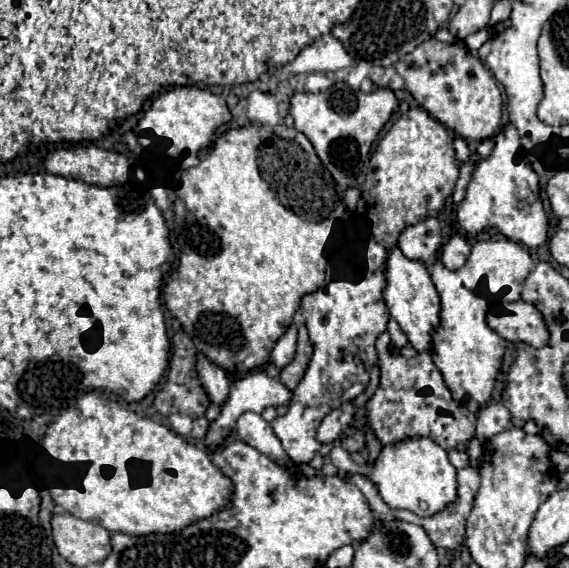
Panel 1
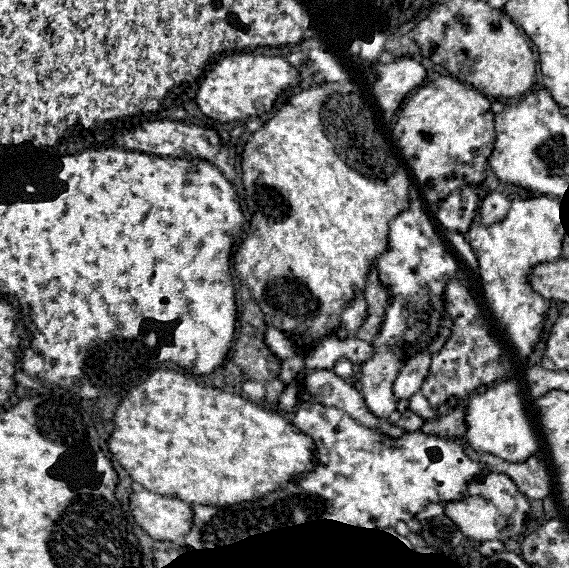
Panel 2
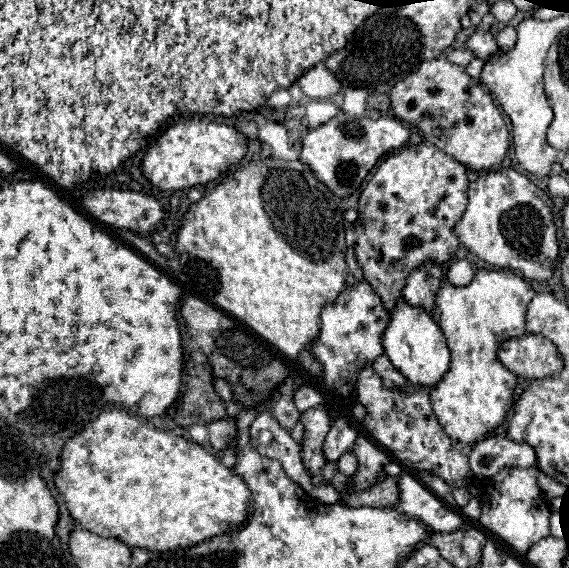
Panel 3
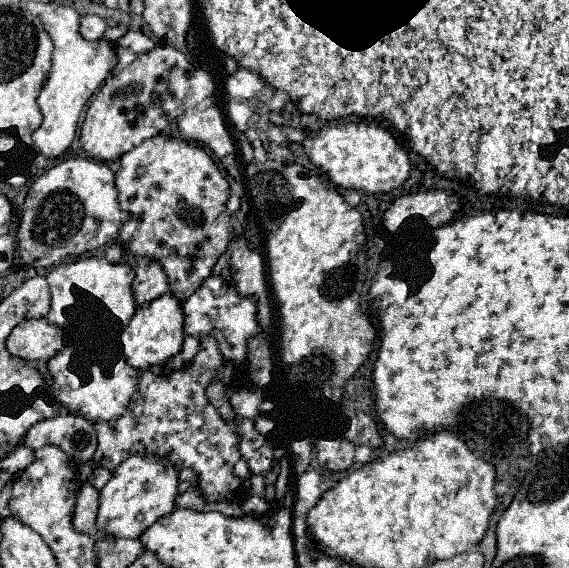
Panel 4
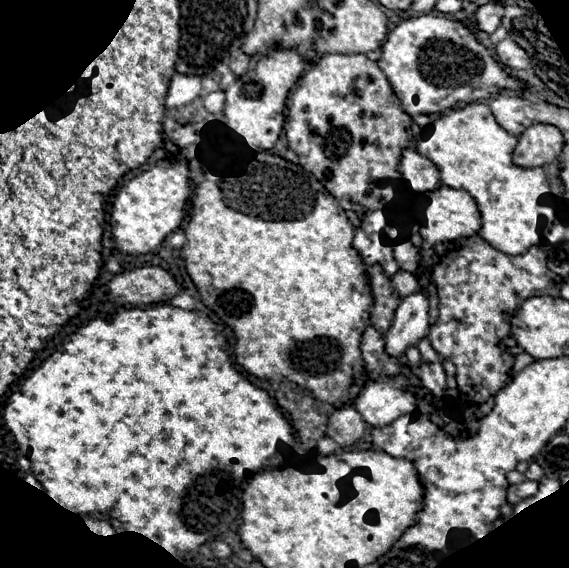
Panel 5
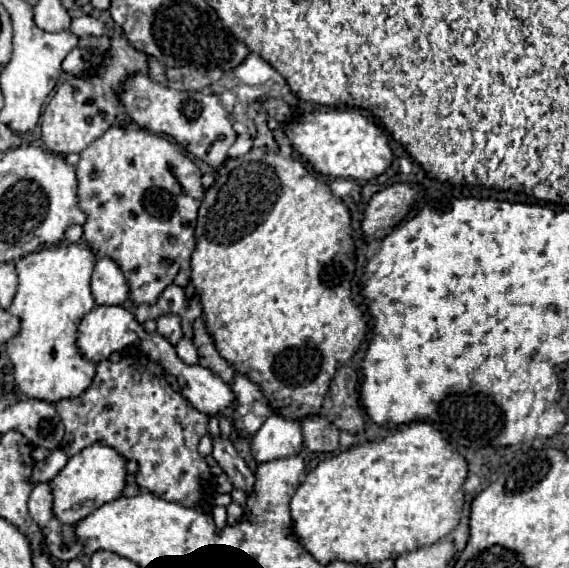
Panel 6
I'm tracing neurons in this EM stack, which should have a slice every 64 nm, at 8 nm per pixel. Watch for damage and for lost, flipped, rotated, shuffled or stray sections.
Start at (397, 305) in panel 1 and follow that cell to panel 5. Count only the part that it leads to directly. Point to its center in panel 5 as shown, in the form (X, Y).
(445, 214)

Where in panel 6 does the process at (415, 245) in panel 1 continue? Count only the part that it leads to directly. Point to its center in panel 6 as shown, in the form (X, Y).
(108, 284)

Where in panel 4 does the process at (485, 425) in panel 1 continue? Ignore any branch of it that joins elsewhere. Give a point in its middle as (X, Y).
(72, 434)

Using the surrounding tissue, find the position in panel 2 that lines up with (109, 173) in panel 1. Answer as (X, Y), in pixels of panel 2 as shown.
(170, 140)

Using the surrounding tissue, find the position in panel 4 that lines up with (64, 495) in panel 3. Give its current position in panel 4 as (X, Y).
(494, 515)

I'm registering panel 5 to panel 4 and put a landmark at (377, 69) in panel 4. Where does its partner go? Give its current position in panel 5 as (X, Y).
(77, 149)

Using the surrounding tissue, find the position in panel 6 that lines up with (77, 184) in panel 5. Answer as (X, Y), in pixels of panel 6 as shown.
(390, 80)

